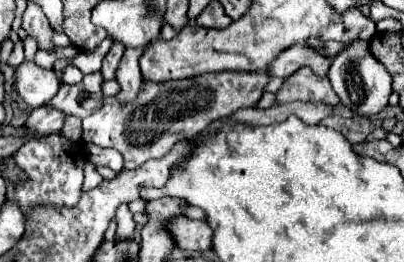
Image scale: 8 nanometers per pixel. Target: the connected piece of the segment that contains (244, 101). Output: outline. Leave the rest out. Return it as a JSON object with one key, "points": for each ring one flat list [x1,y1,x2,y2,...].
{"points":[[263,69,263,73,205,73,167,83,145,81,133,103,123,107,115,97,107,97,97,113,85,117,83,139,99,147,117,149,123,155,125,169,137,169,149,159,165,157,175,143,195,137,215,119,229,117,243,107,255,107,267,81,271,81,267,69]]}

